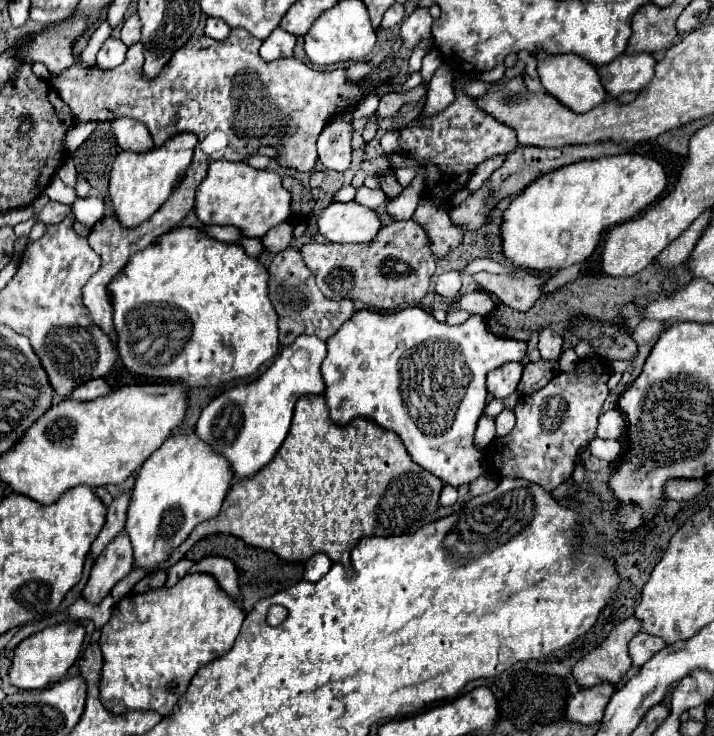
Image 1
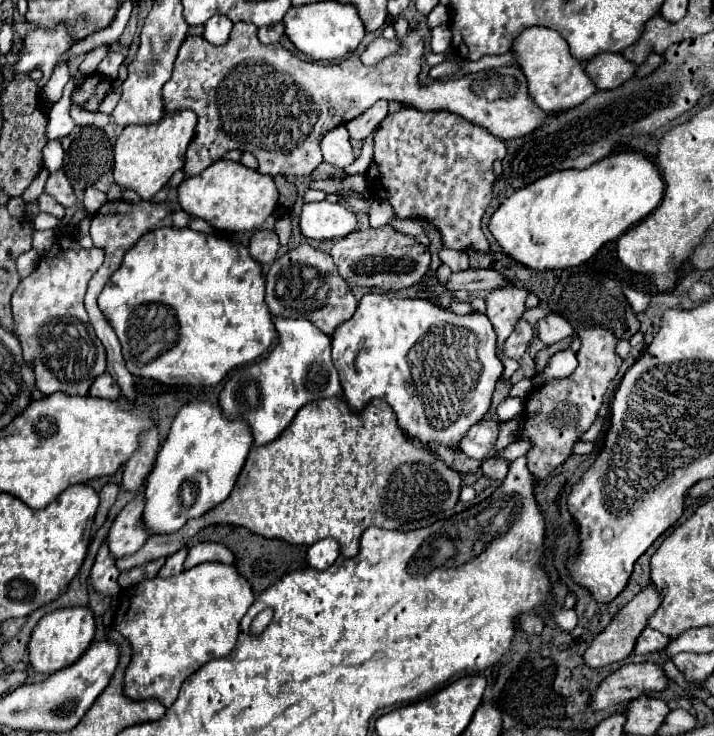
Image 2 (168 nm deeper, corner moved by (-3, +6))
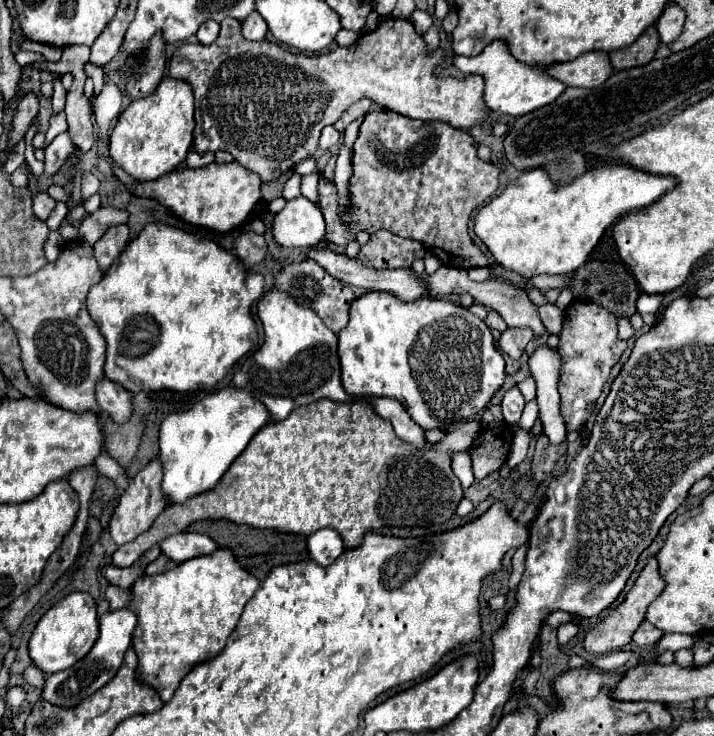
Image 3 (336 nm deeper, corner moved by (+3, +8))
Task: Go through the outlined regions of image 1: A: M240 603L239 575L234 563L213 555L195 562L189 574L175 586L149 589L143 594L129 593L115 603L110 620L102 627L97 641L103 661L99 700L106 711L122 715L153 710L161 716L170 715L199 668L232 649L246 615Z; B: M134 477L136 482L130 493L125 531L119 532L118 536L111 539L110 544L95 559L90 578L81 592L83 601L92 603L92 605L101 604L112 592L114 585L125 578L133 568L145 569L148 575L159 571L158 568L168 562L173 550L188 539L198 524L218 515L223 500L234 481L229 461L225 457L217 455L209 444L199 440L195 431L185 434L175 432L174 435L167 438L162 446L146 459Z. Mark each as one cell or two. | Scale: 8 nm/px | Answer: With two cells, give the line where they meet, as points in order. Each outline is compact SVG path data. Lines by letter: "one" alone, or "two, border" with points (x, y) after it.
A: two, border (189, 573), (209, 573), (217, 585), (239, 604)
B: two, border (125, 531), (132, 550), (133, 567)

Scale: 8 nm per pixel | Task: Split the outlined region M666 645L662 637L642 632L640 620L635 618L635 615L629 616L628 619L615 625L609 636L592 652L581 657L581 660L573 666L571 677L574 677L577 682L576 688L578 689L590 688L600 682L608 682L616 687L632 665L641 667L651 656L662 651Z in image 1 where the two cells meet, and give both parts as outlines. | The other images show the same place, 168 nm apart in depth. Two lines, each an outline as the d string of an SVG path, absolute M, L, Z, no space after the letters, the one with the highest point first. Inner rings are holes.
M635 615L615 625L600 645L573 666L571 677L577 682L576 688L590 688L600 682L618 686L633 665L627 647L638 632L641 632L641 625Z
M638 632L628 643L628 653L634 666L642 666L651 656L662 651L666 646L666 641L659 636Z

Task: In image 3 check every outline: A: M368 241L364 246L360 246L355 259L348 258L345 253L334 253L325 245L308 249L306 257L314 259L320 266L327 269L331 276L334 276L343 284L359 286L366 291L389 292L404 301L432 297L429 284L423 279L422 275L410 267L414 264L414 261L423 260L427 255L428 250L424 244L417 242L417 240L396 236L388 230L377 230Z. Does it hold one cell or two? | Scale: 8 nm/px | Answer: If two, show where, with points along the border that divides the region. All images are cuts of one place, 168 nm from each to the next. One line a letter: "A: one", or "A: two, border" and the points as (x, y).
A: two, border (353, 259), (379, 270), (409, 267)

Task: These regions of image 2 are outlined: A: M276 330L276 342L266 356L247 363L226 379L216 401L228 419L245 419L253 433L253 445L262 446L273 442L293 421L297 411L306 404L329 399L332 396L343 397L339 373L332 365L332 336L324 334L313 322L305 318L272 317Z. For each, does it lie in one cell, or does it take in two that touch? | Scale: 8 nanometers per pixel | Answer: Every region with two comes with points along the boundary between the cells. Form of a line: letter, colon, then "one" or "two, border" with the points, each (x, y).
A: one

